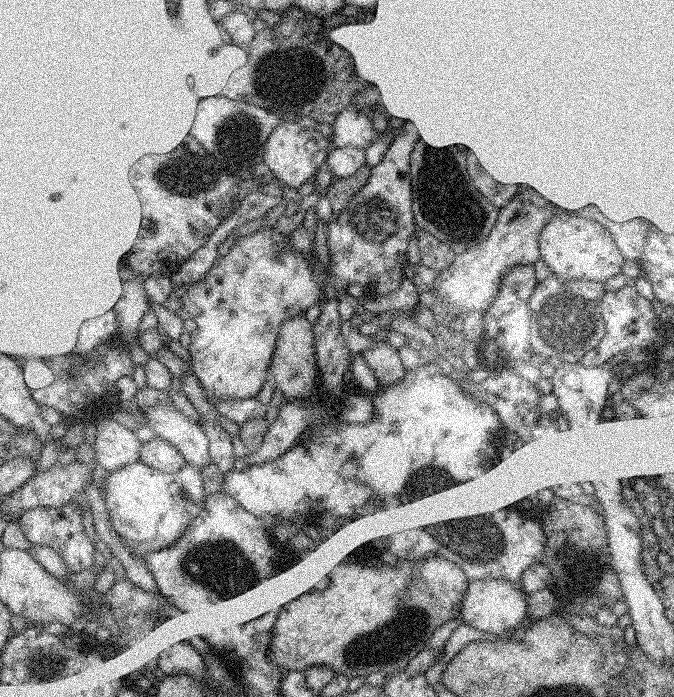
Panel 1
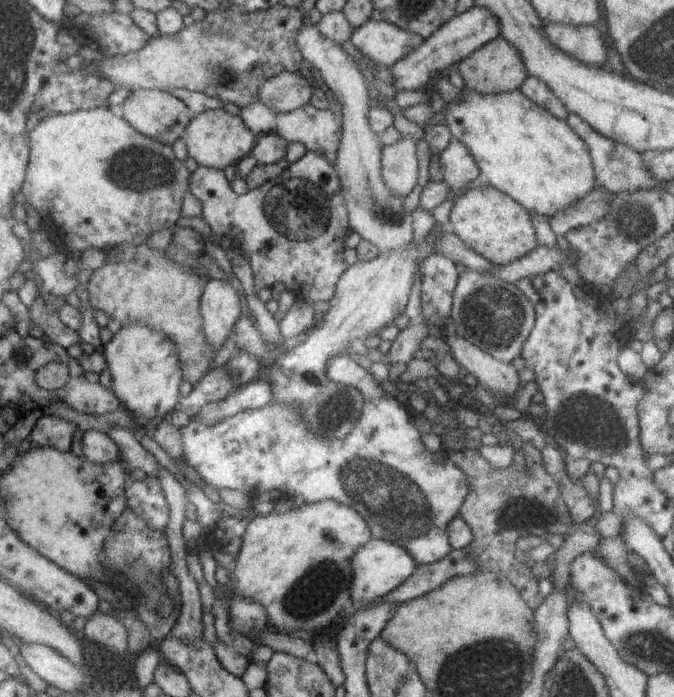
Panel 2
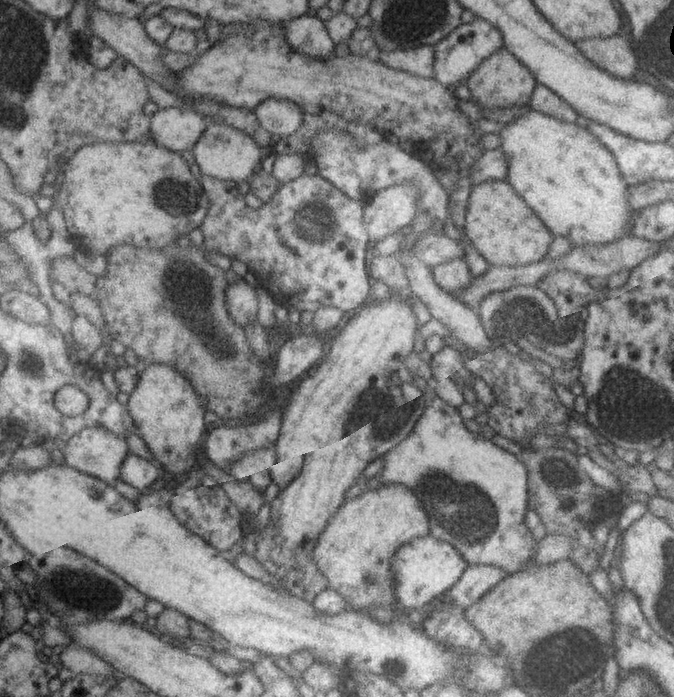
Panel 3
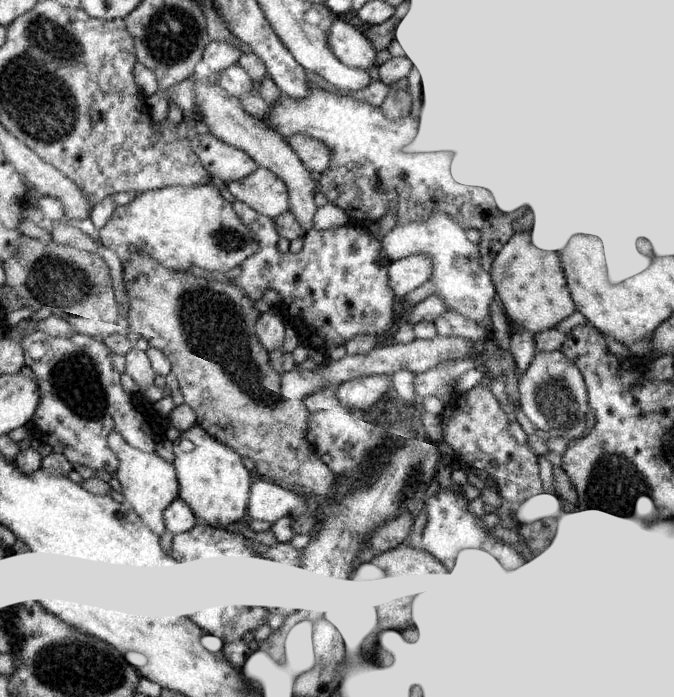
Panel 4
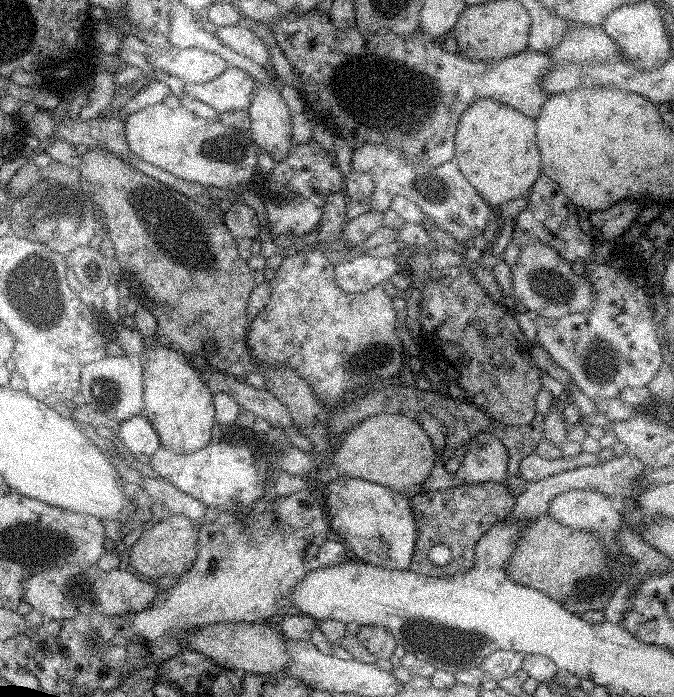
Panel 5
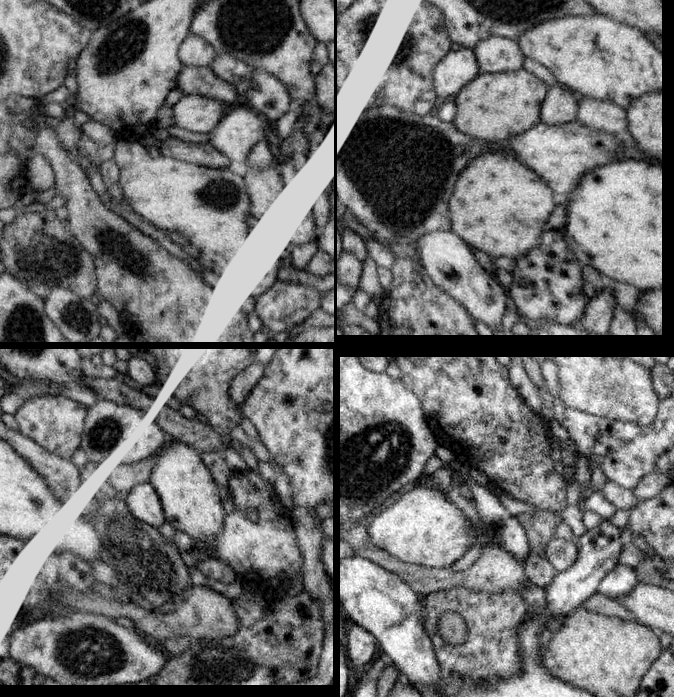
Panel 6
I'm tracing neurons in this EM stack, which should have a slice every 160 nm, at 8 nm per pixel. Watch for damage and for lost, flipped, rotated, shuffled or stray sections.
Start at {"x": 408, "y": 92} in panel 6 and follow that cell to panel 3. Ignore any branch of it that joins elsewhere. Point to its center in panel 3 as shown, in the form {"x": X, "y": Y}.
{"x": 418, "y": 11}

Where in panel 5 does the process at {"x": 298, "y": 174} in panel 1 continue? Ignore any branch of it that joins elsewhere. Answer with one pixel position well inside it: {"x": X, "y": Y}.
{"x": 235, "y": 91}

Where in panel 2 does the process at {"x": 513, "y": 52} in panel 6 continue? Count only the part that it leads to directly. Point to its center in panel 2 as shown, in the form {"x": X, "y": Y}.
{"x": 456, "y": 39}

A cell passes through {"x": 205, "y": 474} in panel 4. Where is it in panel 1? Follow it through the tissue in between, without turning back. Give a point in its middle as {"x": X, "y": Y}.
{"x": 248, "y": 295}

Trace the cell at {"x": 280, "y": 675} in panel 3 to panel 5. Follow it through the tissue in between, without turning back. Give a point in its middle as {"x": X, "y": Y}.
{"x": 321, "y": 672}

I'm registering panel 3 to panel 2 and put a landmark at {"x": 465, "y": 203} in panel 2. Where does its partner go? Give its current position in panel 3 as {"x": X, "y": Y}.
{"x": 482, "y": 207}

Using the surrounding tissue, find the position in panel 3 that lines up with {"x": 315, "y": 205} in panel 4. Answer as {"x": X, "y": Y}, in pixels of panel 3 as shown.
{"x": 274, "y": 165}

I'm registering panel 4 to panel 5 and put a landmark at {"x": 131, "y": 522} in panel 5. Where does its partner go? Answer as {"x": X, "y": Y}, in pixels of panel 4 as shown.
{"x": 153, "y": 655}

